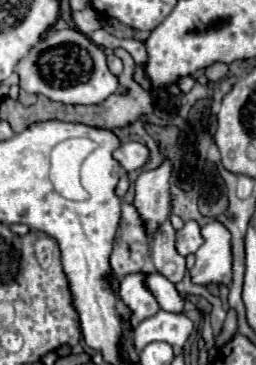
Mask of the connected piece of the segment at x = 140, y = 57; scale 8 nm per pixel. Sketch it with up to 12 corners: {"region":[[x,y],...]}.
{"region":[[132,40],[132,58],[138,66],[148,62],[142,42]]}

